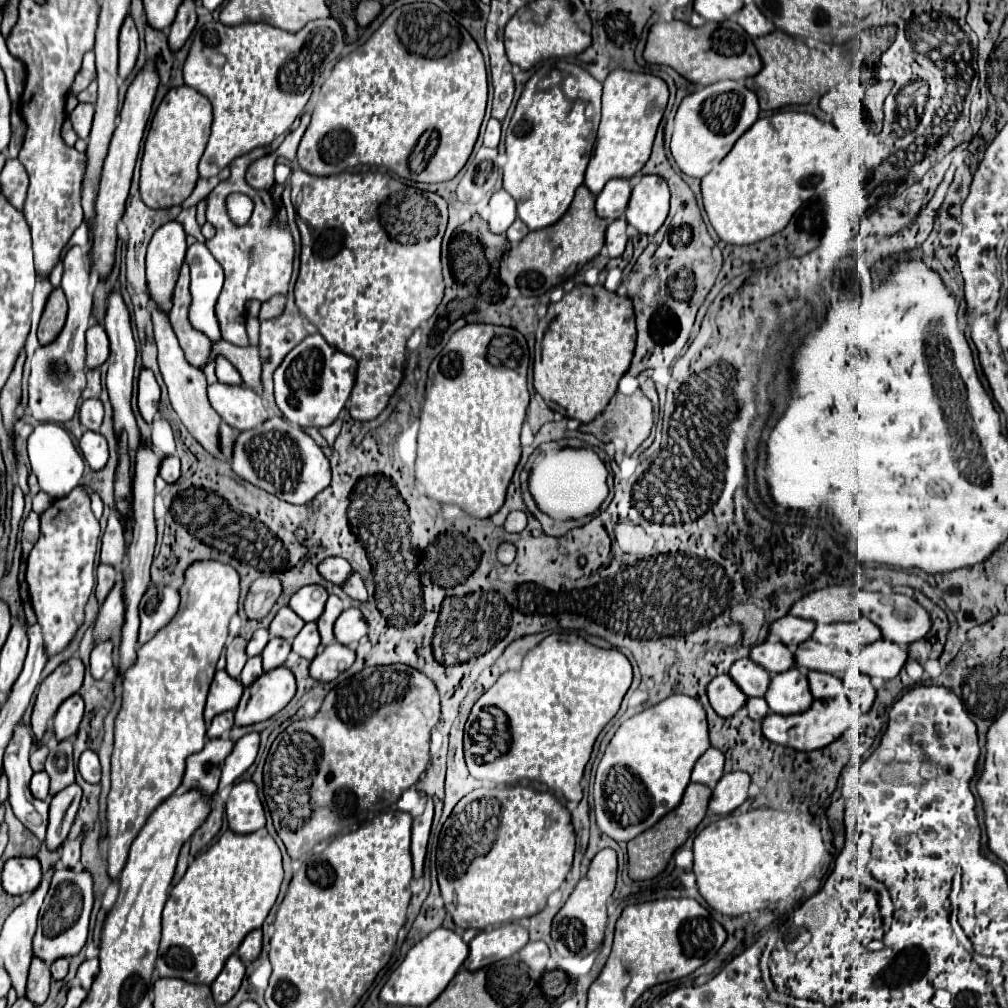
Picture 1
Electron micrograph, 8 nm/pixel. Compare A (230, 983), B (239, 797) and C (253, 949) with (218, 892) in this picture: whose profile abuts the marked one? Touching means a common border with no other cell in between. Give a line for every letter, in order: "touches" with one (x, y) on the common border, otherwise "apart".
A: touches (222, 968)
B: touches (245, 833)
C: touches (244, 938)

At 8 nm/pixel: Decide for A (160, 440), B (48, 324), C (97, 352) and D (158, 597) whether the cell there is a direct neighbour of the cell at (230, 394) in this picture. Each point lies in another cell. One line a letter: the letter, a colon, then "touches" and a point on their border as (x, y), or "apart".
A: apart
B: apart
C: apart
D: apart

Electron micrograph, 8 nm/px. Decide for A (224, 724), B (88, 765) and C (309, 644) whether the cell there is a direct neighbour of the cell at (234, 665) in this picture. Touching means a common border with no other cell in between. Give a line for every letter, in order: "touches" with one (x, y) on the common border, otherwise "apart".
A: apart
B: apart
C: apart

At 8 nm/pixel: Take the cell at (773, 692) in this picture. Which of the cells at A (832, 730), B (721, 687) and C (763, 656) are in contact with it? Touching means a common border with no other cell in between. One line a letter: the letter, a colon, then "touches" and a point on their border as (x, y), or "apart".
A: touches (792, 713)
B: apart
C: touches (784, 671)

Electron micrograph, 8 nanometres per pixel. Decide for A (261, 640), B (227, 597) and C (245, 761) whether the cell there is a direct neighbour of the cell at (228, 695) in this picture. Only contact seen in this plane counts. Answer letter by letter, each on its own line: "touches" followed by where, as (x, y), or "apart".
A: apart
B: touches (204, 707)
C: apart

